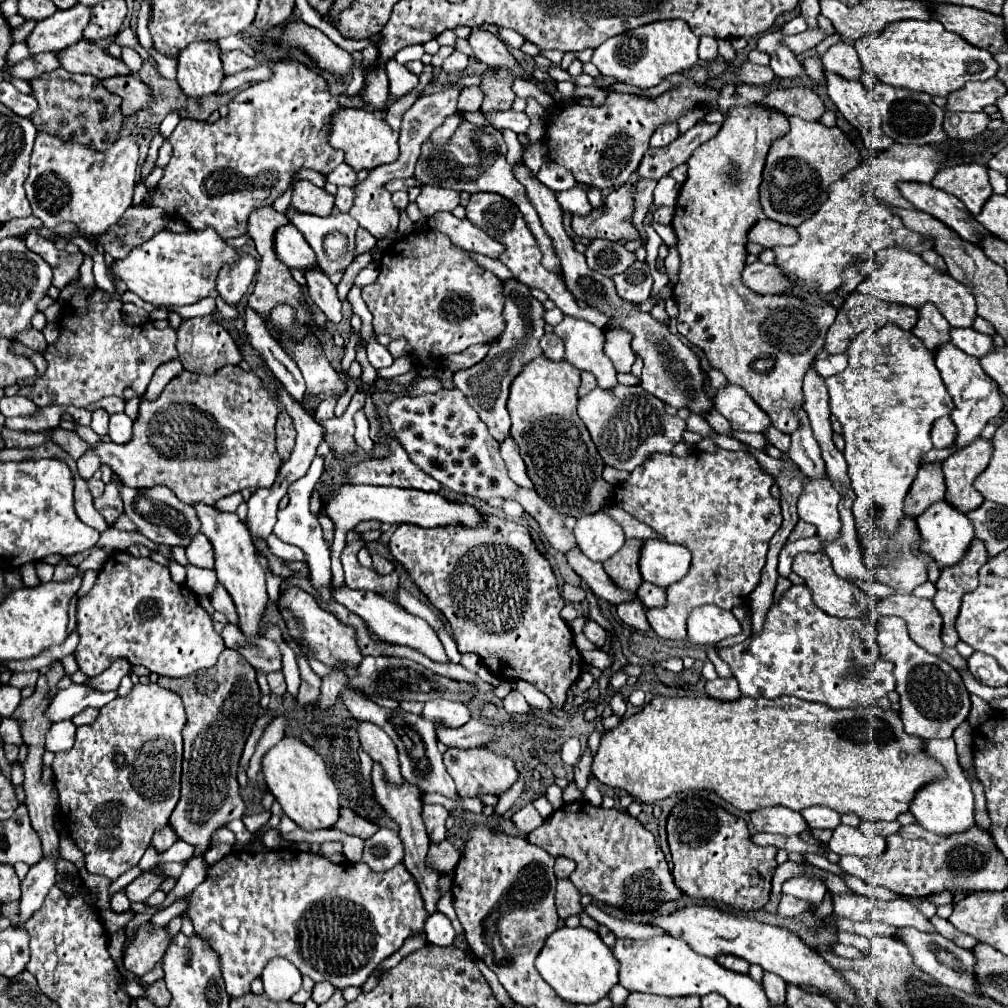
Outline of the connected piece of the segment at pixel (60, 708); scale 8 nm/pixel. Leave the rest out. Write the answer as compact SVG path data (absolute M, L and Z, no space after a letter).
M70 685L68 689L62 689L54 695L50 705L46 707L46 717L52 723L72 719L76 713L80 713L86 707L98 707L100 709L100 707L108 705L116 695L118 695L116 691L98 693L86 685Z

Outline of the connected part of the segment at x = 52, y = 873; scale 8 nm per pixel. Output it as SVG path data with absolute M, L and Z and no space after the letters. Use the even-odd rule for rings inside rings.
M44 857L40 863L30 867L26 879L22 881L20 911L38 911L50 887L56 883L56 859Z

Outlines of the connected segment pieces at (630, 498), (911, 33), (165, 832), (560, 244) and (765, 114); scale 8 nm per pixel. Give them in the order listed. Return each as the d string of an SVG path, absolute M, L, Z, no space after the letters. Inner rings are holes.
M694 451L688 457L676 455L652 455L644 465L636 467L630 477L614 487L612 505L624 509L638 521L650 525L668 543L680 543L692 553L690 573L666 589L668 603L662 609L648 609L646 617L654 633L662 639L682 641L686 635L686 617L694 607L712 603L720 609L732 611L734 607L746 605L750 593L760 581L762 567L766 563L768 541L782 525L780 503L770 495L774 477L762 471L756 457L746 451L724 451L714 453Z
M934 19L890 23L880 35L860 39L854 47L862 69L880 81L938 97L948 97L952 91L964 87L966 81L986 81L998 71L998 63L992 53L970 45L956 33L946 31L942 23Z
M172 825L162 827L156 831L156 835L152 837L152 845L156 847L156 851L166 851L168 847L172 847L176 843L176 831L172 831Z
M524 163L514 167L514 175L516 175L516 179L520 183L524 183L526 193L528 193L532 205L536 207L536 211L540 215L542 227L548 231L548 235L554 241L556 253L558 253L558 257L562 261L562 275L564 275L568 291L576 299L586 301L590 307L600 309L602 313L610 315L610 321L612 321L608 325L610 329L622 327L622 329L632 331L632 335L634 335L632 349L636 351L636 355L640 355L644 359L644 369L642 369L642 387L644 387L644 391L656 395L660 401L664 401L664 403L668 403L668 405L672 405L676 409L688 407L692 413L698 413L698 415L704 415L706 411L710 411L712 403L710 403L710 399L704 393L704 375L700 371L698 357L674 333L670 333L670 329L666 325L660 325L650 313L642 313L642 311L636 309L634 303L620 299L616 295L614 285L612 285L612 279L608 279L604 275L598 275L596 271L592 271L586 265L584 255L578 255L574 251L572 239L566 235L566 231L562 227L562 211L560 211L560 205L558 205L558 201L554 197L554 191L544 187L530 173L530 169Z
M756 103L746 107L734 107L730 109L724 125L700 121L686 133L678 135L678 139L672 141L668 147L650 149L638 167L638 175L658 181L664 175L668 175L674 167L682 163L688 165L688 179L680 189L676 201L676 213L672 219L672 227L678 235L676 247L680 253L680 279L674 287L674 301L680 311L676 323L678 333L684 335L692 345L702 349L710 365L722 371L728 383L742 387L760 405L760 409L768 413L776 429L790 435L800 427L794 409L804 405L802 377L808 371L808 365L818 355L818 351L822 351L826 331L836 319L836 309L828 303L824 307L804 307L800 299L788 295L778 295L778 297L760 295L742 283L742 271L746 267L746 255L748 255L746 235L754 223L766 217L758 201L758 187L762 183L766 153L768 147L788 131L790 131L790 123L778 111L758 107Z

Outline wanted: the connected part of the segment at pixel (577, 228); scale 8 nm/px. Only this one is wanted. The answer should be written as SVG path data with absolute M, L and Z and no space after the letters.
M626 183L608 195L608 201L602 209L594 209L588 217L574 217L572 231L586 239L638 239L640 235L632 225L632 213L632 183Z

